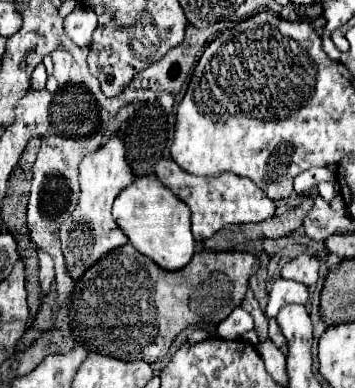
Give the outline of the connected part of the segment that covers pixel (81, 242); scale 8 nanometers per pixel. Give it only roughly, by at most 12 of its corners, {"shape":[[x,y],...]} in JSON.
{"shape":[[115,132],[79,164],[79,202],[59,240],[77,280],[127,244],[113,220],[135,180]]}

